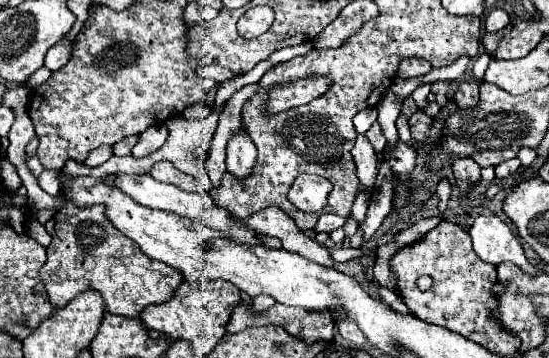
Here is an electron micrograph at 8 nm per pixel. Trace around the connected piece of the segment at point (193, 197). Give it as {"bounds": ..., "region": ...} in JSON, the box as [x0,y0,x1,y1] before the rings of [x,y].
{"bounds":[113,173,263,245],"region":[[[115,173],[115,175],[113,175],[113,185],[115,185],[117,189],[121,189],[123,193],[127,193],[127,195],[129,195],[133,201],[137,201],[139,205],[145,205],[145,207],[151,207],[151,209],[171,211],[171,213],[177,213],[177,215],[181,215],[181,217],[187,217],[187,219],[205,223],[207,227],[221,231],[221,233],[225,233],[227,237],[231,237],[233,241],[239,241],[239,243],[261,245],[261,239],[263,239],[261,235],[255,235],[251,229],[241,227],[237,221],[233,221],[233,219],[231,219],[231,213],[225,211],[225,209],[221,209],[221,207],[217,207],[209,195],[201,195],[201,193],[185,193],[185,191],[181,191],[181,189],[175,187],[175,185],[167,185],[167,183],[159,183],[159,181],[155,181],[151,175]]]}

